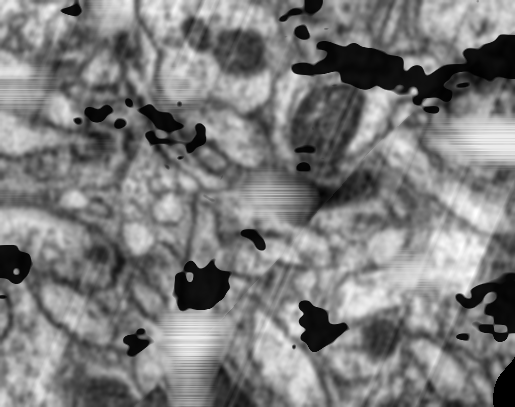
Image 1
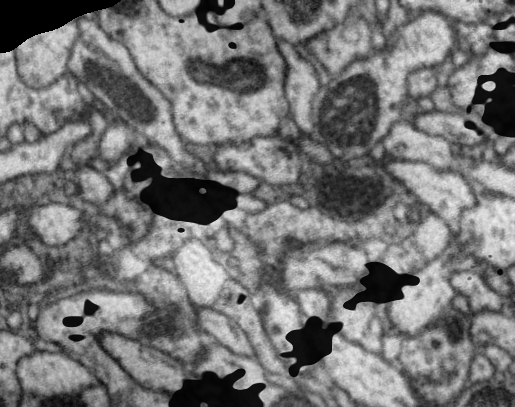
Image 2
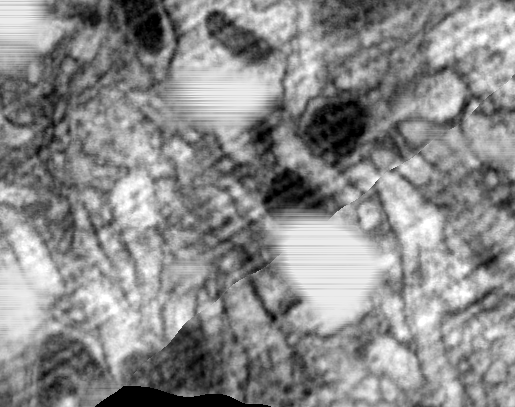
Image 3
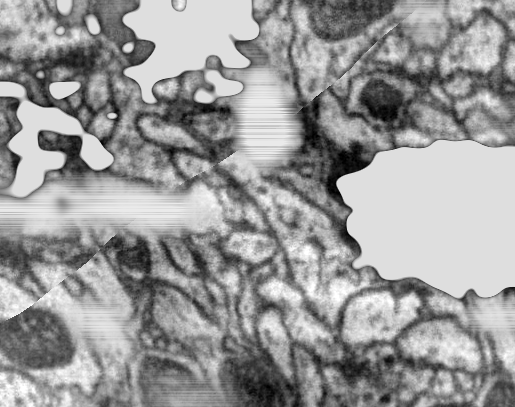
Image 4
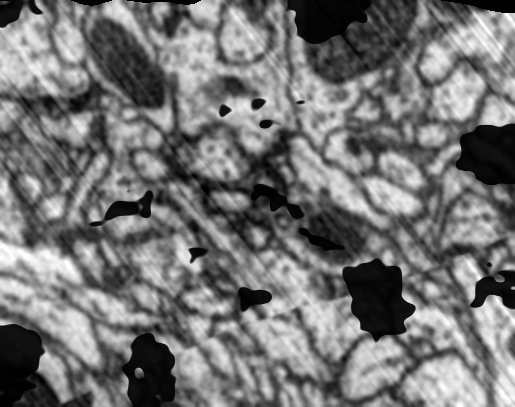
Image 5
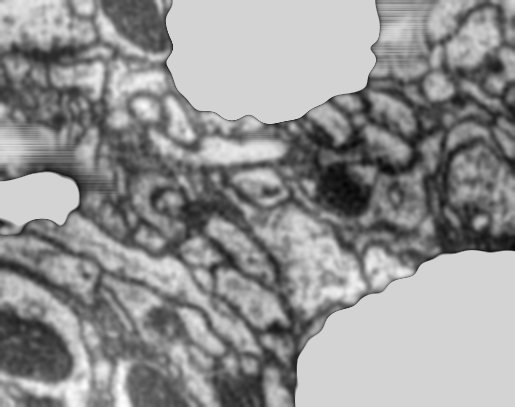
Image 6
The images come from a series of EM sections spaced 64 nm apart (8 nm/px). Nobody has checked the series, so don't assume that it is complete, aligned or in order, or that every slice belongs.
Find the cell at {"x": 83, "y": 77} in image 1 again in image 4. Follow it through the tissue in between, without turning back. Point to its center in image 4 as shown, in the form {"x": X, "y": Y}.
{"x": 102, "y": 126}

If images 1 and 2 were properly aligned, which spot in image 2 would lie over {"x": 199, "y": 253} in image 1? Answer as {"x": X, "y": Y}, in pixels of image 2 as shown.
{"x": 268, "y": 279}

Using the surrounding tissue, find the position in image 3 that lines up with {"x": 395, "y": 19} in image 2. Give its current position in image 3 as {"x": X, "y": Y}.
{"x": 416, "y": 66}

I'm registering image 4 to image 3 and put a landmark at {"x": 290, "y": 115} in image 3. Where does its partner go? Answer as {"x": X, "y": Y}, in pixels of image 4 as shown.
{"x": 335, "y": 98}

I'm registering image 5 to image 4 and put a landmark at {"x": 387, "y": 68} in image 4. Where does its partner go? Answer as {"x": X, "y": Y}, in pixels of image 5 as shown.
{"x": 365, "y": 123}

